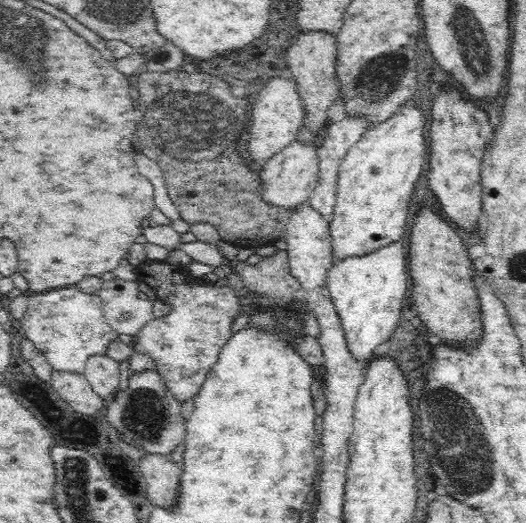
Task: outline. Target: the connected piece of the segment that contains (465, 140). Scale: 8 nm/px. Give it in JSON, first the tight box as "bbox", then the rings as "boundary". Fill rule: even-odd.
{"bbox":[429,89,494,231],"boundary":[[[454,89],[443,91],[439,99],[435,98],[431,109],[431,157],[429,157],[429,189],[435,195],[441,213],[459,229],[475,231],[482,227],[480,184],[480,165],[485,149],[494,137],[494,121],[472,100],[465,99]]]}

